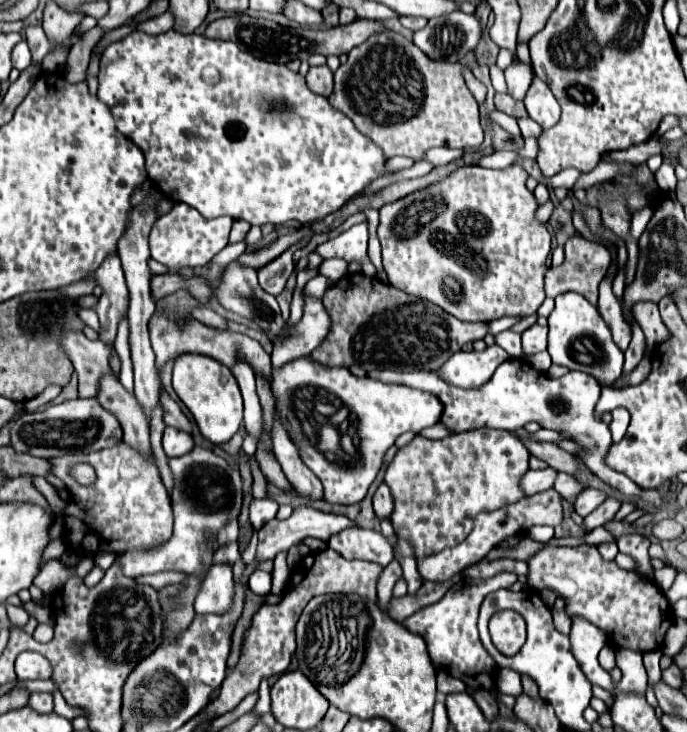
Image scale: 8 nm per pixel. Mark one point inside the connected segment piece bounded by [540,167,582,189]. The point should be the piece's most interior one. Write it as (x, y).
(567, 178)

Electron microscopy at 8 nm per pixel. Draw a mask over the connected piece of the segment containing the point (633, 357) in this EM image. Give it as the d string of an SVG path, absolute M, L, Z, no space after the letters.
M632 325L632 341L630 341L630 347L626 349L626 365L638 365L640 363L640 359L644 357L644 351L646 351L646 347L644 347L644 333L640 331L640 327L638 325Z

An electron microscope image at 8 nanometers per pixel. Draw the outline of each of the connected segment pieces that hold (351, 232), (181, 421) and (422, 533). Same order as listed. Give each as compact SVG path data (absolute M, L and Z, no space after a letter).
M368 221L358 223L354 227L350 227L348 231L344 231L342 235L338 235L336 239L330 239L322 245L318 245L314 249L314 253L318 253L322 259L332 259L332 257L342 257L346 261L362 261L364 267L364 275L374 278L376 275L376 268L370 261L368 254Z
M164 391L162 393L162 405L164 405L164 423L170 425L170 427L176 427L184 433L192 433L192 423L186 419L186 415L182 413L180 405Z
M482 427L464 433L454 433L440 441L432 441L422 435L416 435L408 445L398 449L384 477L386 485L394 495L394 511L390 515L394 529L404 531L404 535L412 539L416 547L416 557L432 555L446 547L462 543L468 531L472 529L472 523L478 513L506 507L518 501L520 497L524 497L520 495L518 481L520 475L528 471L528 457L530 453L526 445L510 431L500 431L500 429Z

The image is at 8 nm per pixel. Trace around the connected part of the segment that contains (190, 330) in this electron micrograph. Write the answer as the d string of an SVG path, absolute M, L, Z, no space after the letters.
M156 311L150 321L148 321L148 331L150 331L150 341L152 341L152 349L156 353L156 367L160 371L160 367L164 367L168 361L172 361L174 357L178 357L180 353L202 353L208 355L216 361L220 361L226 367L234 367L238 361L246 361L254 373L262 375L262 379L266 381L266 385L270 387L272 383L272 367L270 367L270 355L262 349L262 345L256 339L250 339L248 335L230 331L230 329L214 329L208 327L192 317L184 317L184 321L174 321L168 313L164 311Z

